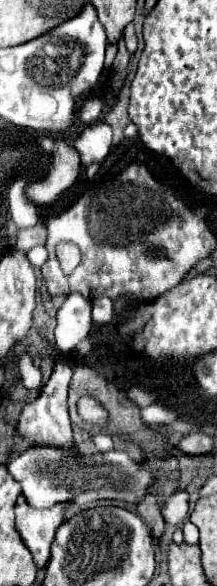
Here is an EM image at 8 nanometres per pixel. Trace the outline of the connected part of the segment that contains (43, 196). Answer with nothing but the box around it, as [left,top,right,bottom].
[27,141,79,203]

